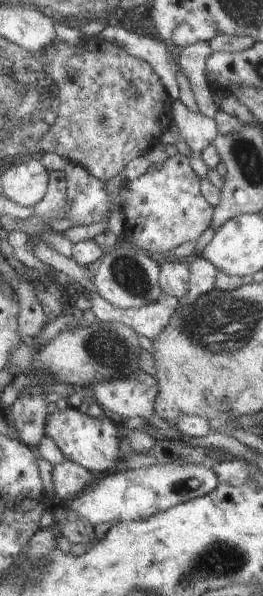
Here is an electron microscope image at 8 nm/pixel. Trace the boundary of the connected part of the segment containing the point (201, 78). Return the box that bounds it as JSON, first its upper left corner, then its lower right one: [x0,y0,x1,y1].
[177,41,220,119]

